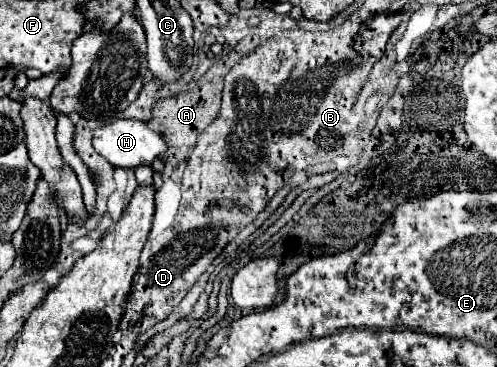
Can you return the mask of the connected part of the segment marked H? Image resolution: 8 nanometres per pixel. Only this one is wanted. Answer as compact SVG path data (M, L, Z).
M115 119L113 123L107 123L99 127L93 133L93 147L95 151L105 157L113 167L123 167L123 169L133 169L137 165L151 165L155 157L165 157L167 145L163 137L147 127L143 121L135 119Z

